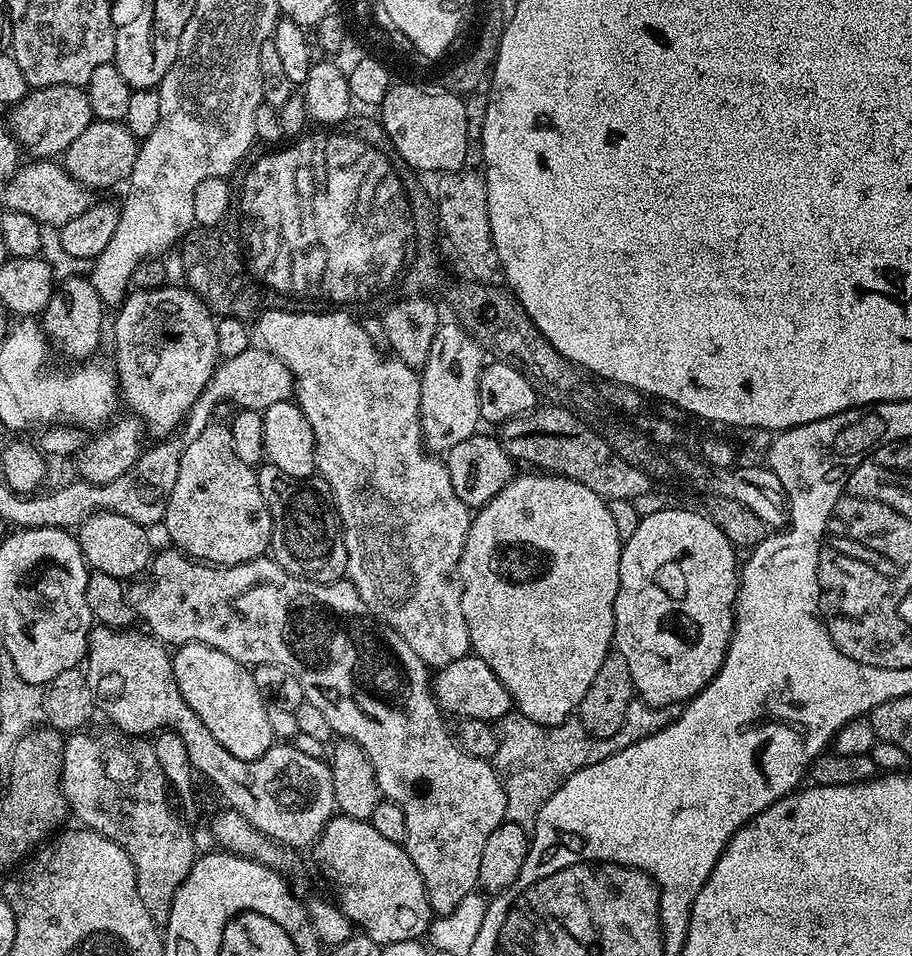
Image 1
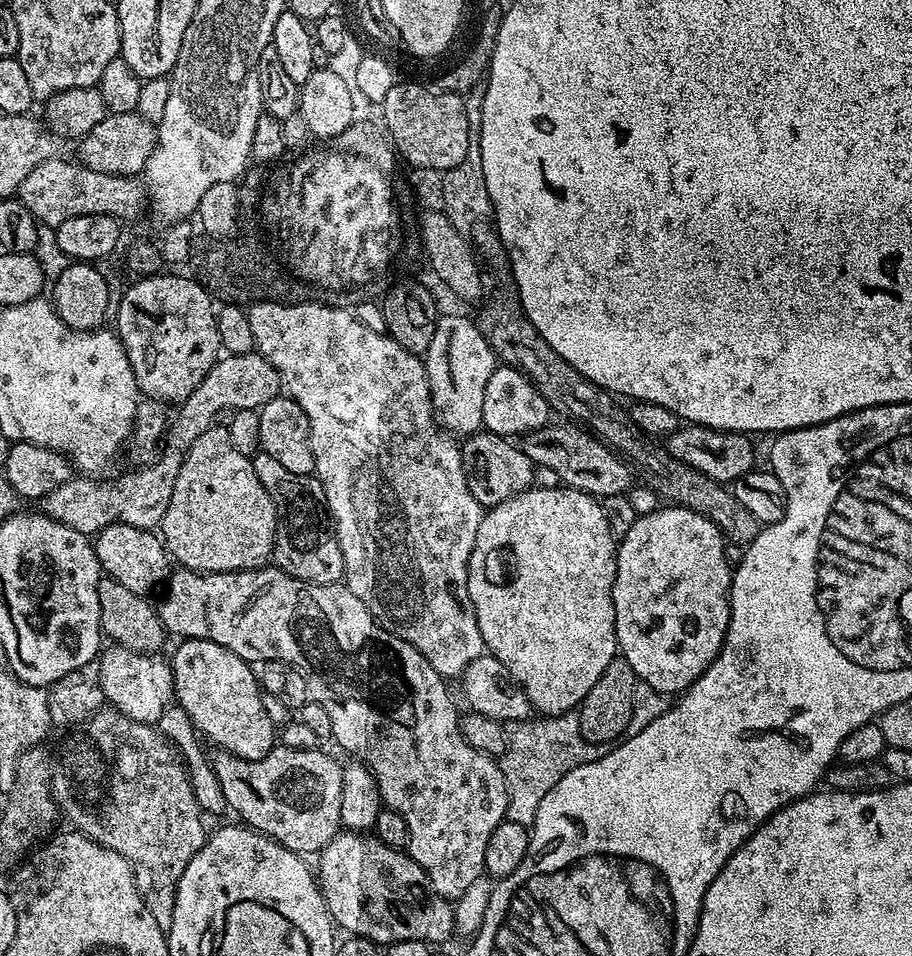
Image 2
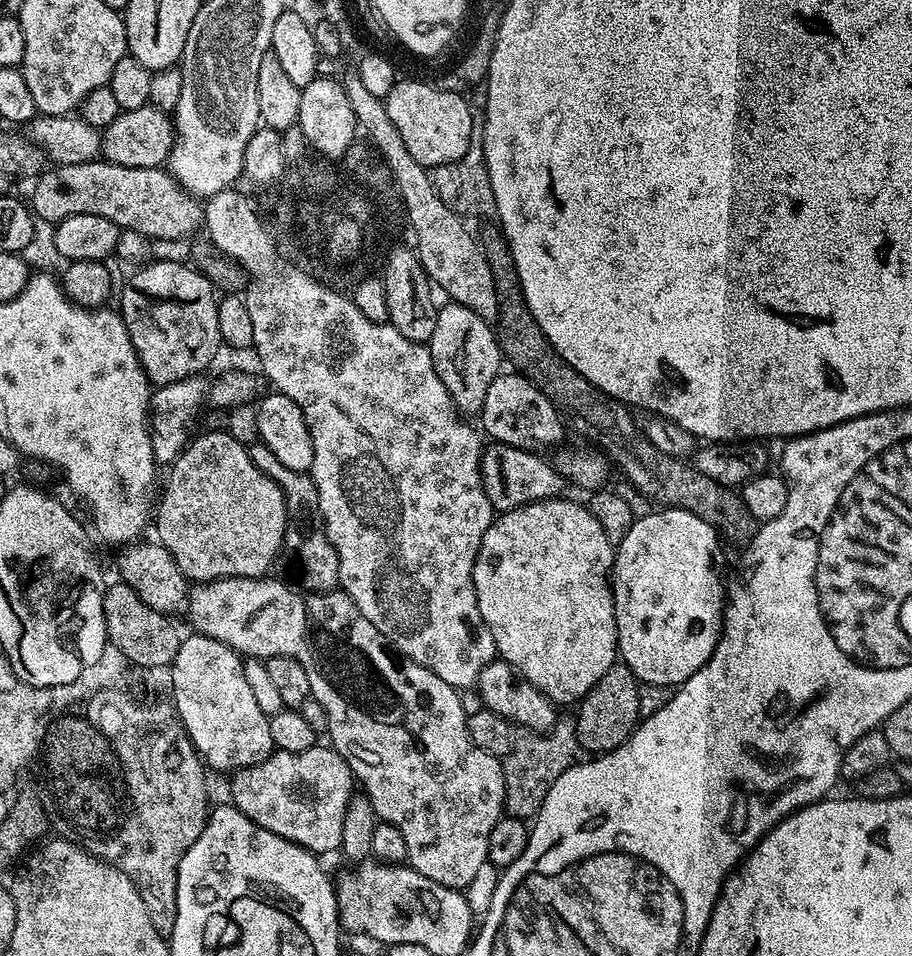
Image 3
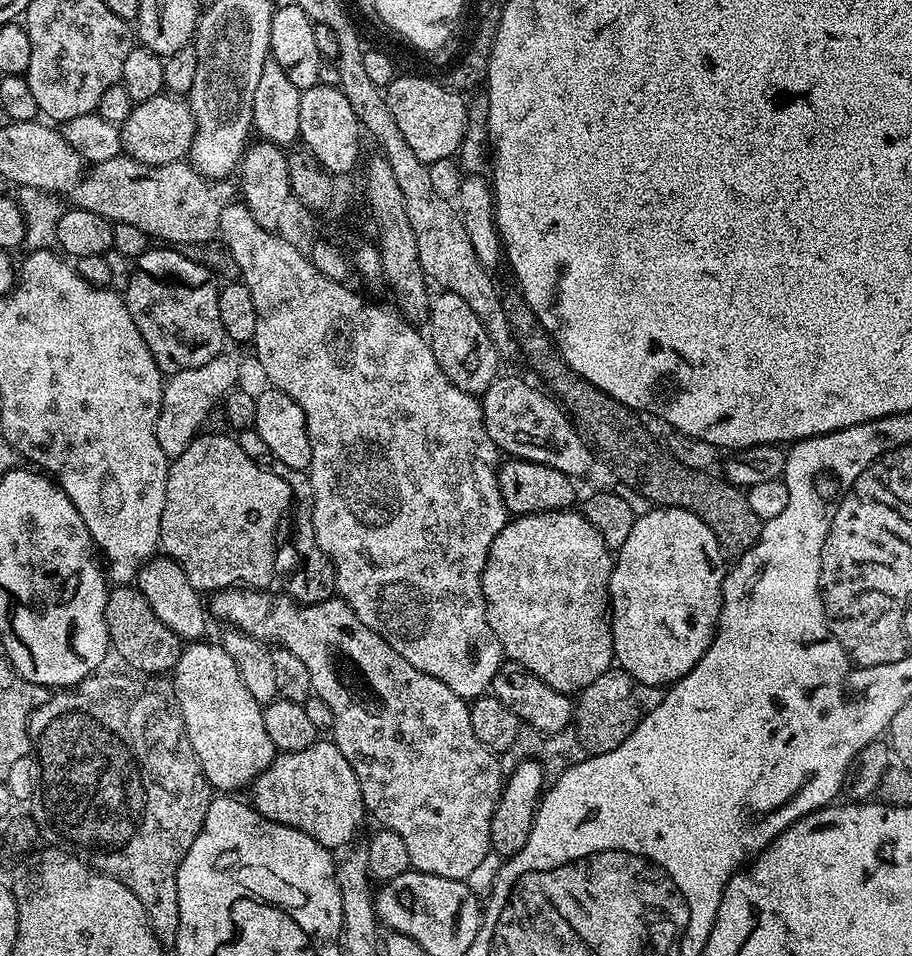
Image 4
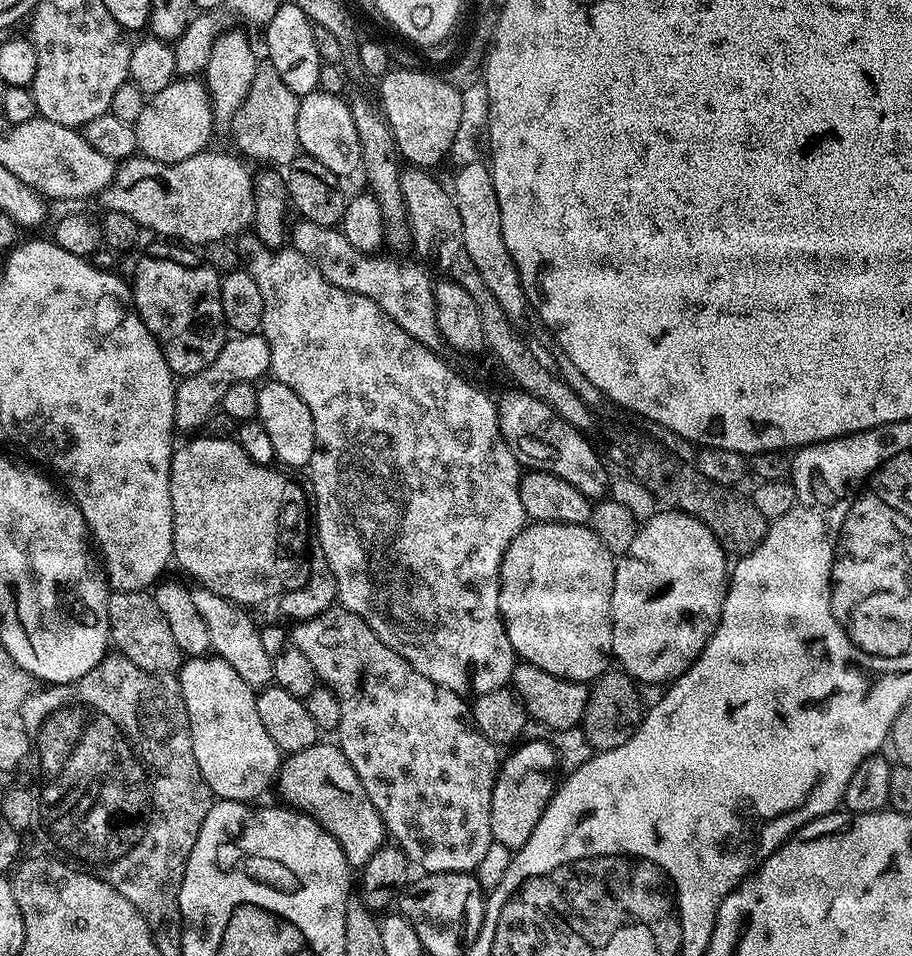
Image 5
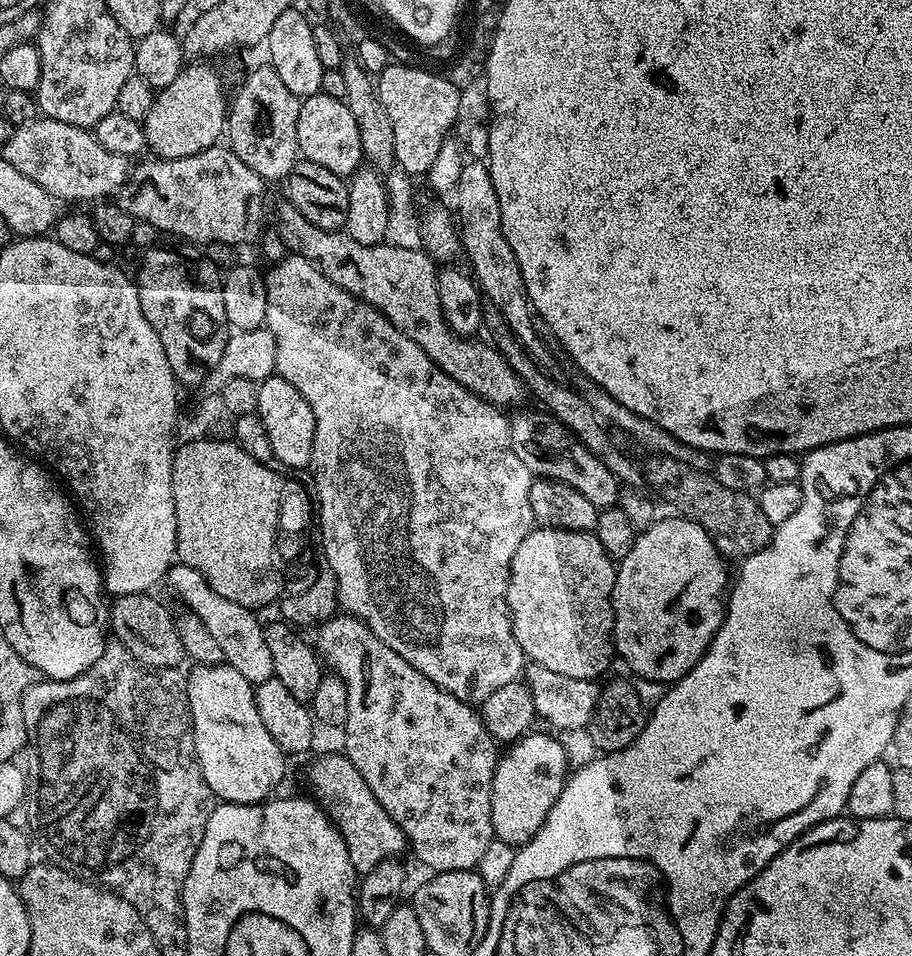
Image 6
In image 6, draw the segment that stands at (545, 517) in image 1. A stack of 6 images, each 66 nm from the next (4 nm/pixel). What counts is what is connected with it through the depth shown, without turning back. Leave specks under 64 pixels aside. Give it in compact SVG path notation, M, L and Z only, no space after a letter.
M533 527L532 533L514 550L512 566L508 573L508 617L512 619L512 633L518 638L518 646L522 646L525 657L533 664L546 666L546 670L554 670L554 674L566 674L566 678L582 678L583 680L601 679L600 675L614 661L614 637L612 635L612 591L616 581L617 565L611 556L602 550L602 542L592 532L564 532L561 528Z

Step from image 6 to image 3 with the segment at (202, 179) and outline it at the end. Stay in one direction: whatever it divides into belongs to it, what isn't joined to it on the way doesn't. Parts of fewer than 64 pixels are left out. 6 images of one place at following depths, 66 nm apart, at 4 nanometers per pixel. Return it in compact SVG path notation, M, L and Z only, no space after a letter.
M97 158L81 164L61 164L39 173L35 181L36 193L30 199L35 215L44 220L59 222L74 214L98 214L98 218L110 218L116 227L123 230L138 230L138 234L148 237L153 242L159 240L180 240L191 232L200 232L204 223L204 204L192 193L186 191L172 177L172 173L159 168L135 168L118 166L103 158Z

